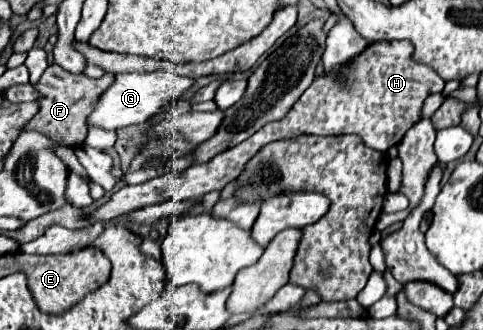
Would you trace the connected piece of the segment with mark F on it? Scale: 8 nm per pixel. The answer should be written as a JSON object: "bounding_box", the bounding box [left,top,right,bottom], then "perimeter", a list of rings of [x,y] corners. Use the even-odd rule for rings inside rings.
{"bounding_box":[23,64,113,148],"perimeter":[[[49,64],[43,76],[39,78],[39,82],[33,84],[33,88],[39,92],[37,98],[39,112],[23,126],[23,130],[41,132],[59,146],[71,146],[71,148],[81,146],[87,138],[87,126],[83,124],[83,116],[91,112],[91,104],[95,102],[95,96],[99,96],[99,92],[103,92],[107,86],[111,86],[111,80],[113,74],[105,74],[103,78],[93,80],[83,74],[75,76],[57,64]]]}

